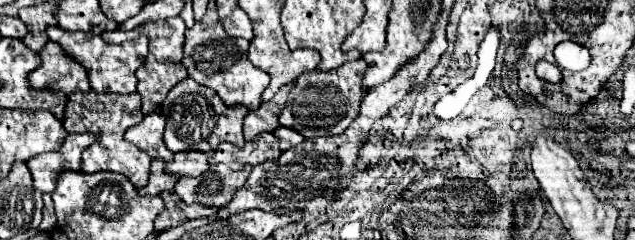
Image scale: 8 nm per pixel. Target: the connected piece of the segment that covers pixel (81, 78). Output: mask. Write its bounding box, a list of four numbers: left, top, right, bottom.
[29,41,91,95]

